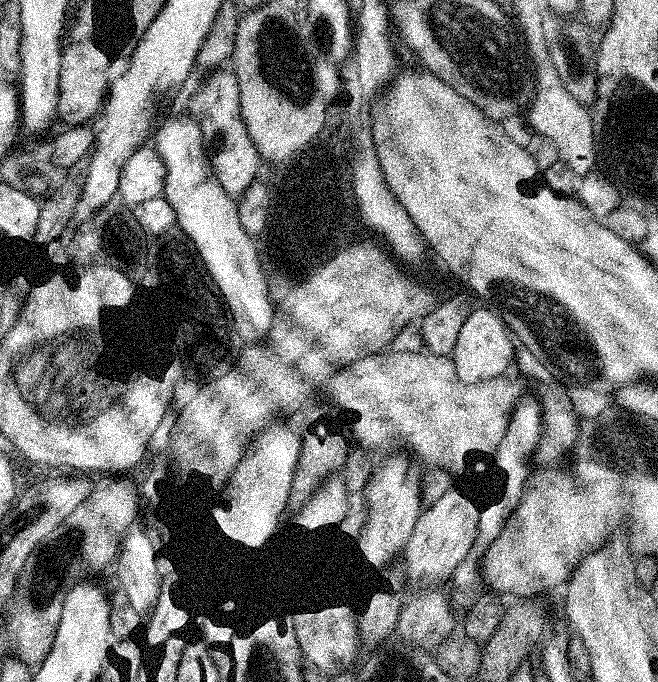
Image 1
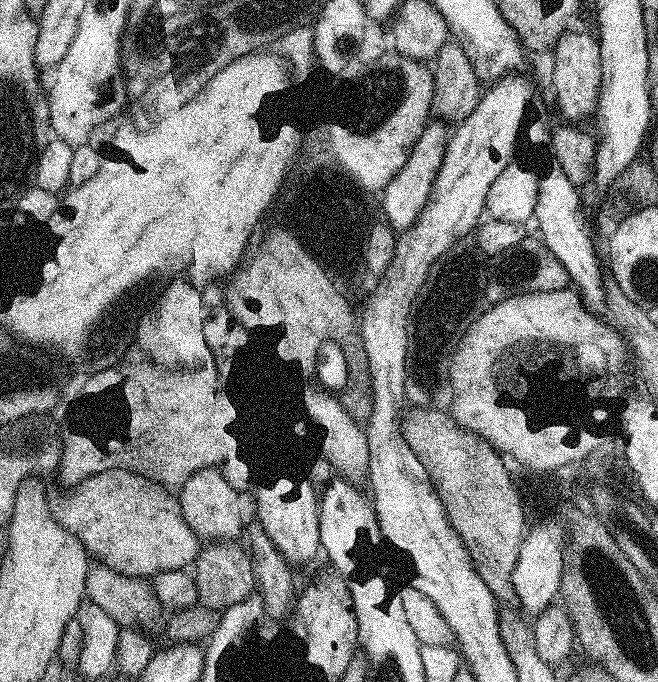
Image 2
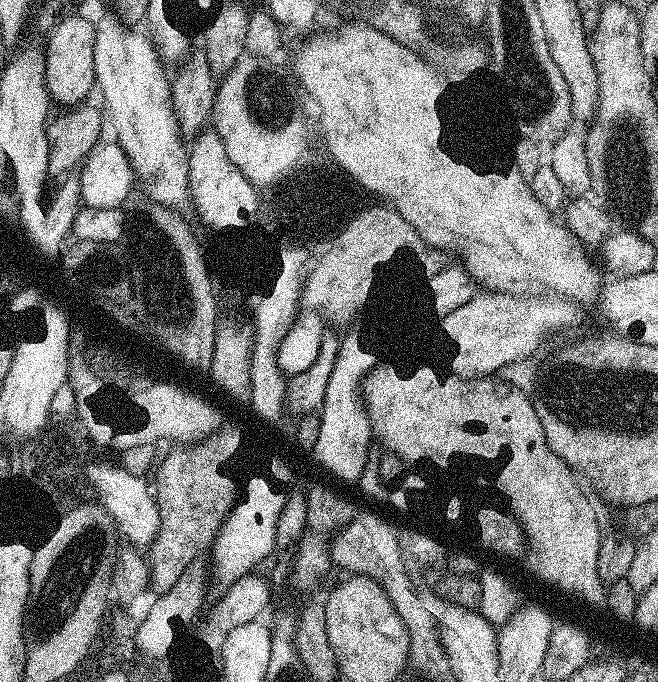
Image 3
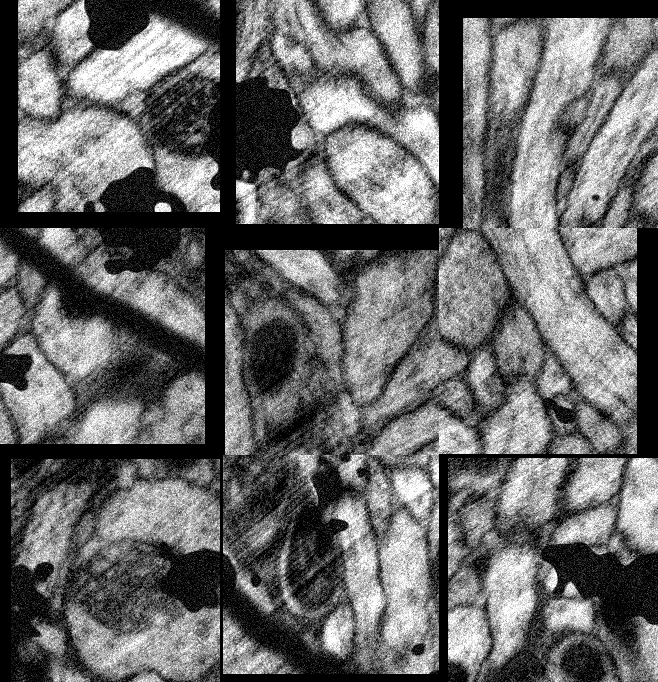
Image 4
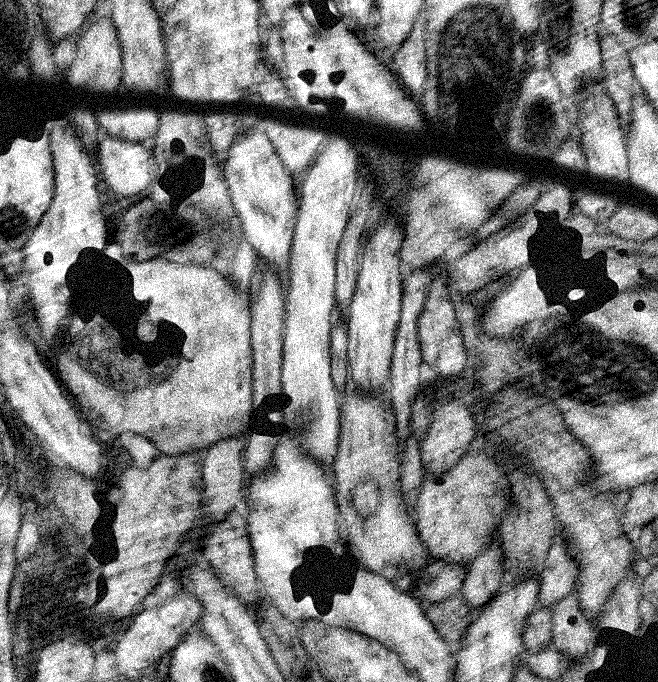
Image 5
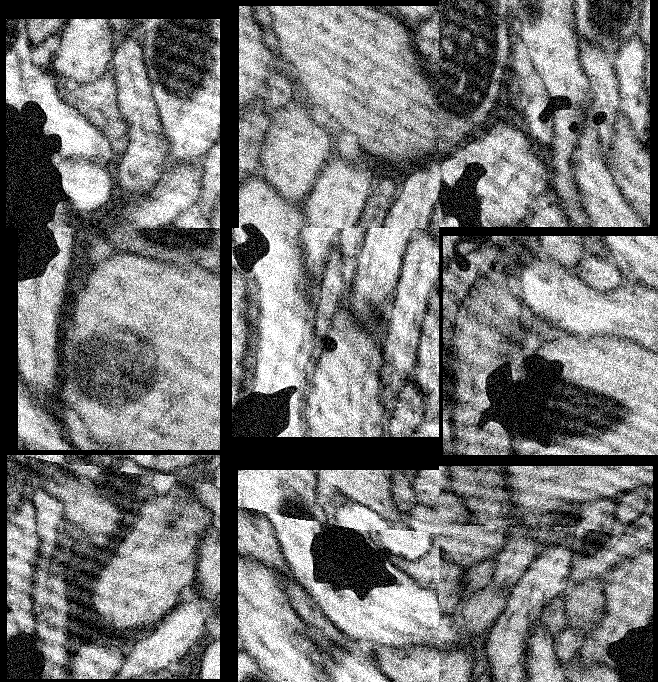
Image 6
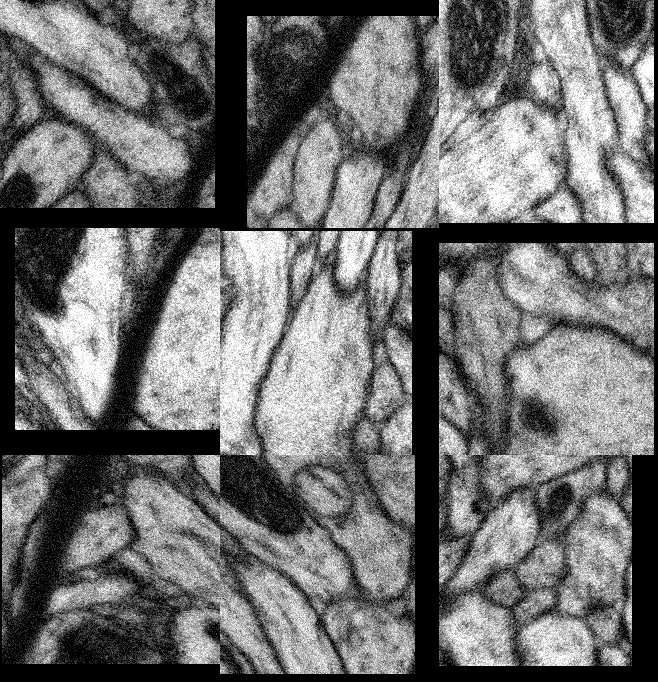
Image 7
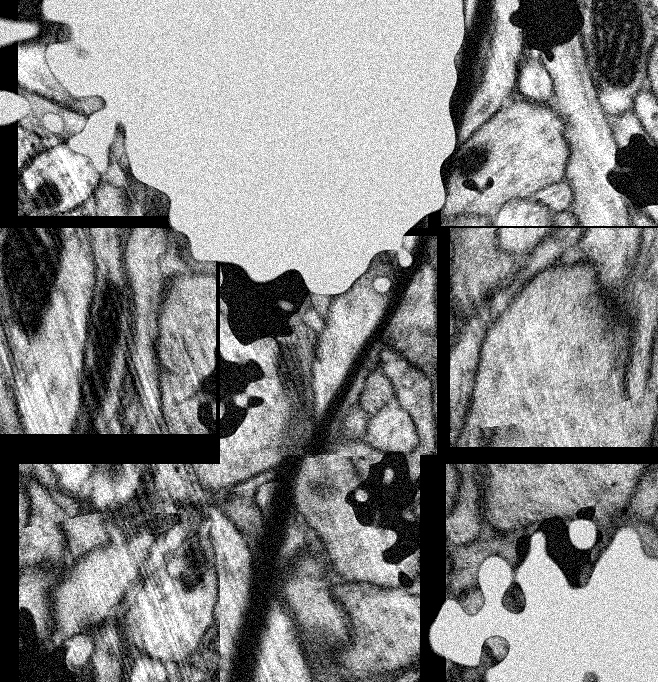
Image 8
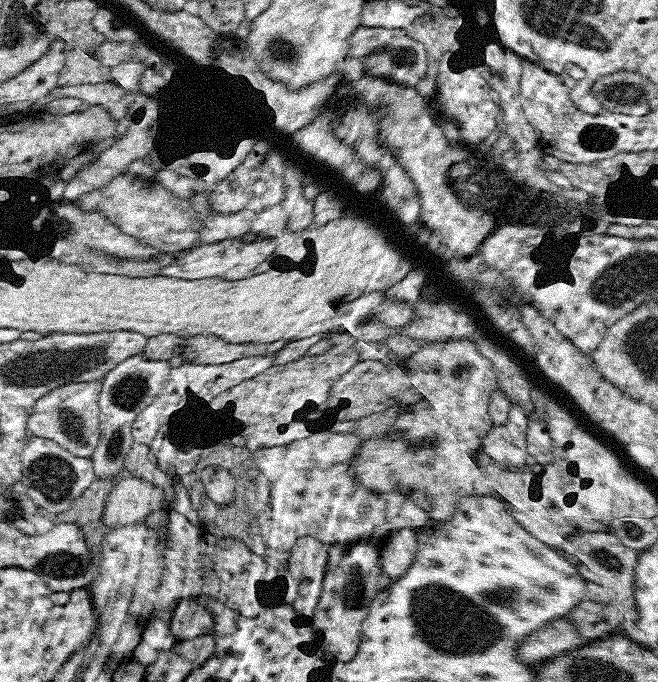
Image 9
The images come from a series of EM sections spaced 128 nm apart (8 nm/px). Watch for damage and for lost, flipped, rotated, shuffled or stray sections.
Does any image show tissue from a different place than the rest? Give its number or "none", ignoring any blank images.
9

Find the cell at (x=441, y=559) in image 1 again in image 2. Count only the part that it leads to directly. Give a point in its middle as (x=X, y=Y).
(x=210, y=509)

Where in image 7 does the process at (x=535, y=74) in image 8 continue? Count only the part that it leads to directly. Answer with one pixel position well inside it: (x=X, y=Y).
(x=543, y=78)

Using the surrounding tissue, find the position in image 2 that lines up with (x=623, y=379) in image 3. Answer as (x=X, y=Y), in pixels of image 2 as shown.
(x=4, y=352)

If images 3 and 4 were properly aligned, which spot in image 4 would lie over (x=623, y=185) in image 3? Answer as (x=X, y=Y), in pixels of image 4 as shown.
(x=395, y=667)

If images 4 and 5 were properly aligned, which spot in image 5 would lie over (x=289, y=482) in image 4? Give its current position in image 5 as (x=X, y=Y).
(x=504, y=60)

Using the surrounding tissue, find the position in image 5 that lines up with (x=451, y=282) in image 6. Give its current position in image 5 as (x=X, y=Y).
(x=458, y=259)

